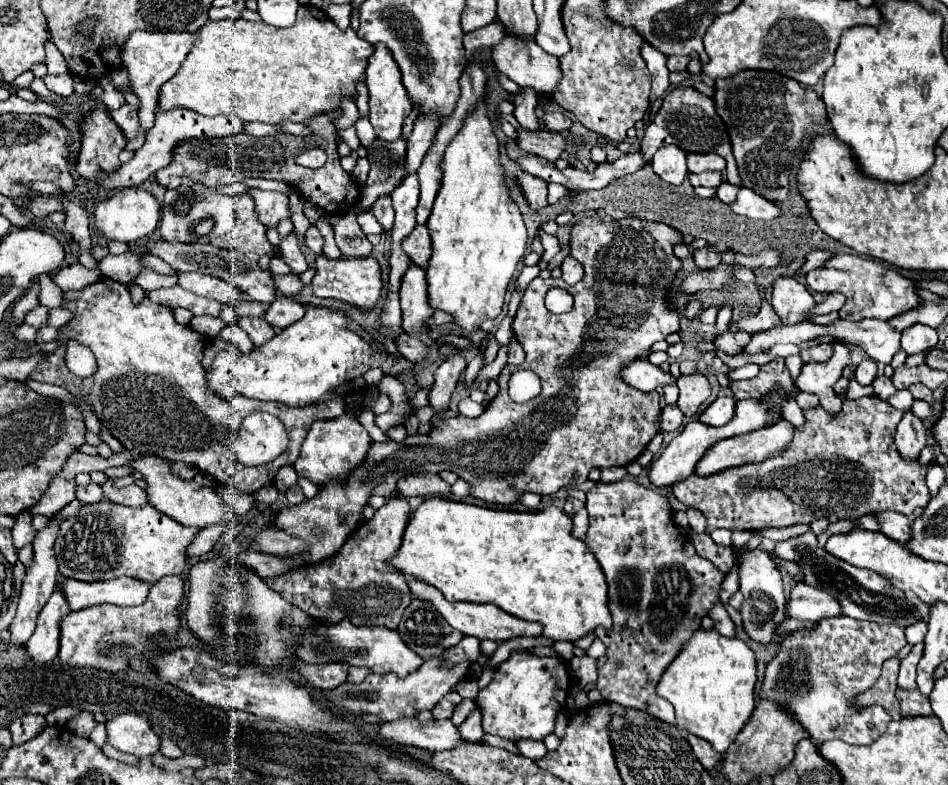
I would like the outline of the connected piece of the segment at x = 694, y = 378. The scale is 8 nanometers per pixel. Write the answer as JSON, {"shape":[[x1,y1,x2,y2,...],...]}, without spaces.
{"shape":[[692,374,692,376,680,376,676,380,676,386,680,388,678,396,678,408,682,410,684,416,696,416,700,404,710,396,710,384,706,376,702,374]]}

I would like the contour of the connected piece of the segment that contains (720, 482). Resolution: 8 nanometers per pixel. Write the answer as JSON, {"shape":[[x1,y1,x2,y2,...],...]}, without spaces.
{"shape":[[862,396,858,400,844,400,842,410,836,416,830,416,822,406,802,412,806,422,802,428,796,428,792,442,782,454,760,464,730,468,708,478,692,474,688,476,688,480,672,486,674,496,682,504,700,510,706,516,706,532,712,532,716,528,786,528,794,524,812,524,818,518,826,518,830,522,858,520,866,514,886,510,912,516,914,508,924,508,930,502,930,492,926,488,926,468,922,468,918,460,900,460,894,446,894,432,898,422,902,420,902,410,892,408,886,400,880,400,876,396]]}

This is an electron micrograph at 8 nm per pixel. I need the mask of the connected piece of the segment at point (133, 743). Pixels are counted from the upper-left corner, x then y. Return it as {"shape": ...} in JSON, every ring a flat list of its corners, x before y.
{"shape":[[118,714,106,722,106,730,110,746,138,758,152,756,160,748,160,738,152,732,150,722,140,714]]}

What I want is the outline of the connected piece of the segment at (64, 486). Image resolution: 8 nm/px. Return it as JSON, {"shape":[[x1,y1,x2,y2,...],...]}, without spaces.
{"shape":[[128,450,122,452,114,452,110,458,102,458,102,456,91,456,75,451,66,460,66,464,62,466,61,471,55,476,48,488,48,492,44,492,44,496,34,504,34,508,30,508,30,514,42,514,42,516,52,516,54,512,58,512,60,508,64,508,66,504,70,504,74,500,74,476,80,472,92,472,92,470,106,470,110,466,126,466,134,456]]}

